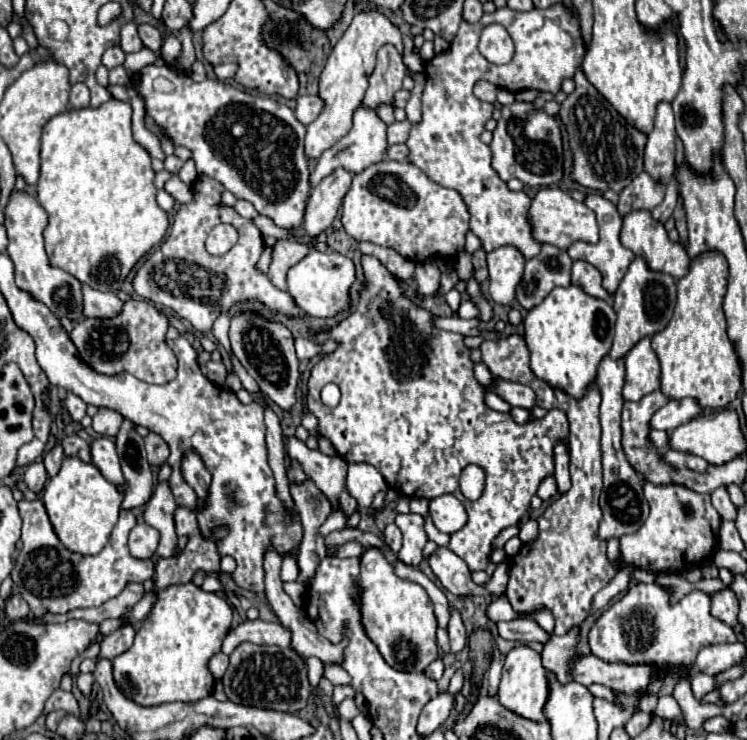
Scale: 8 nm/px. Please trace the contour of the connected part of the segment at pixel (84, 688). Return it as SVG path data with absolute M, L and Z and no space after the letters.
M80 674L76 678L76 686L84 696L92 696L92 686L94 686L94 674Z

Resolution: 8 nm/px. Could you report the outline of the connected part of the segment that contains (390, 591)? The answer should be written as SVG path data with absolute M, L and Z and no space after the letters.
M366 548L360 556L360 620L366 636L376 644L382 658L396 670L422 672L438 658L436 616L426 590L396 576L394 566L380 548Z

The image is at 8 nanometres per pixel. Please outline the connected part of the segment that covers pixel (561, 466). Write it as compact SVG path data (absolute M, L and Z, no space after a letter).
M558 444L556 450L556 472L554 472L554 478L556 478L556 484L558 484L558 492L560 494L566 494L572 486L570 482L570 472L568 472L568 454L566 454L566 446Z

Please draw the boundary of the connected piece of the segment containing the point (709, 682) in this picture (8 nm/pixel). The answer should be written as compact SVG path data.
M696 674L692 678L692 692L696 698L702 698L706 692L710 692L714 688L714 680L708 674Z

